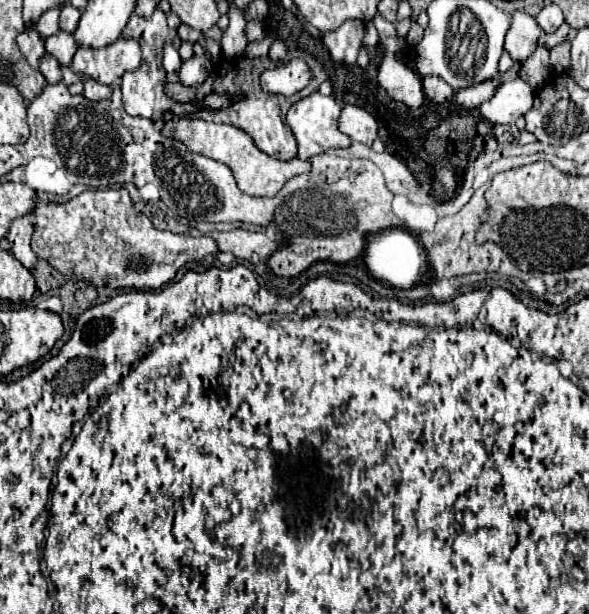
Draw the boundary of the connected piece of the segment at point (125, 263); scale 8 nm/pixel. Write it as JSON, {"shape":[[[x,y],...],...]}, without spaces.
{"shape":[[[124,187],[84,191],[64,205],[36,205],[36,229],[32,249],[64,275],[74,275],[94,287],[152,291],[172,281],[186,261],[216,255],[218,243],[208,237],[158,231],[150,219],[138,213]]]}

